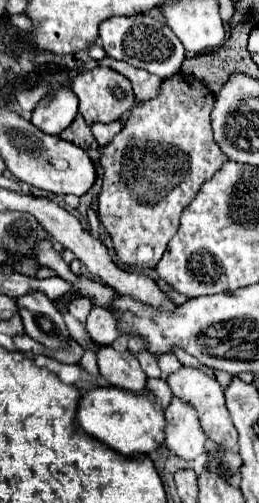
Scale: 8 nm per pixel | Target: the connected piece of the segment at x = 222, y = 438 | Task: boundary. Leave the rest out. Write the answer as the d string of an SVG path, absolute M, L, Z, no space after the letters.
M181 366L177 372L167 376L167 384L171 386L175 396L187 400L189 404L193 404L197 408L199 420L201 420L201 426L203 426L203 432L207 434L207 438L211 438L225 450L231 450L237 444L237 430L235 430L233 422L229 420L223 388L219 386L219 382L213 376L209 376L207 372L203 372L201 368L195 368L195 366Z

